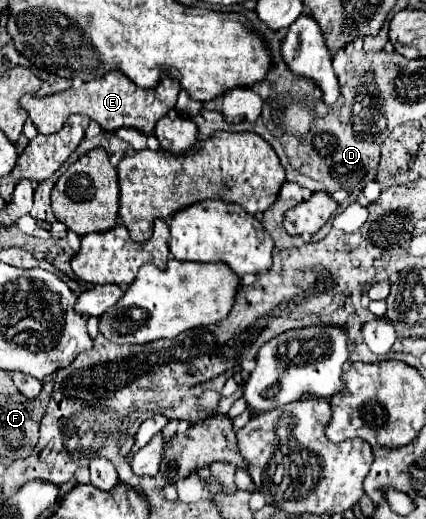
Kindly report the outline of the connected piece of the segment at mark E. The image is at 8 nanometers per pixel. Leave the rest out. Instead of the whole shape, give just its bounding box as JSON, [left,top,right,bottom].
[19,70,180,136]

